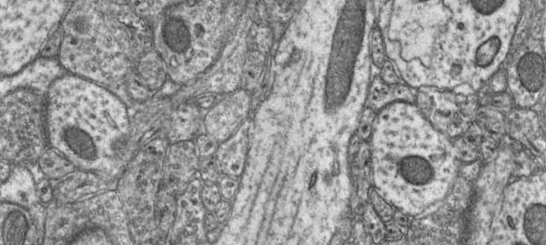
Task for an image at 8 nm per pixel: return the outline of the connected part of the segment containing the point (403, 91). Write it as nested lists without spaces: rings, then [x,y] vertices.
[[[380,74],[373,76],[369,85],[366,106],[378,113],[394,101],[416,104],[416,92],[402,82],[387,84]]]

